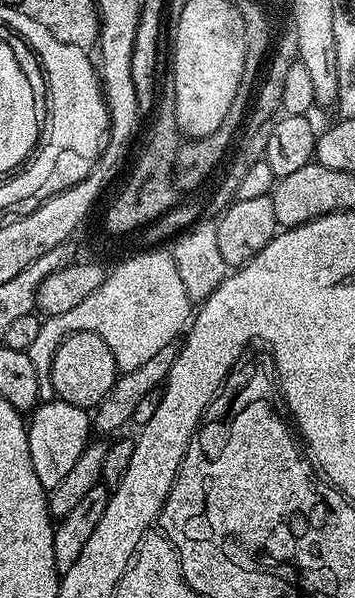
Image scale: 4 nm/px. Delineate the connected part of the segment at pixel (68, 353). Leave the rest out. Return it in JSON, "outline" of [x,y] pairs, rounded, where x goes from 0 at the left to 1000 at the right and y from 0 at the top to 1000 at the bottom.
{"outline":[[[220,552],[208,559],[197,559],[180,567],[166,579],[146,589],[152,599],[141,605],[141,639],[135,632],[135,645],[155,652],[161,664],[192,676],[214,676],[225,684],[245,689],[262,687],[282,676],[282,669],[293,669],[293,662],[304,662],[304,656],[315,649],[315,642],[335,629],[335,615],[327,602],[315,595],[315,582],[304,582],[304,575],[293,575],[293,569],[282,569],[282,562],[270,562],[270,555],[248,555],[245,552]]]}

